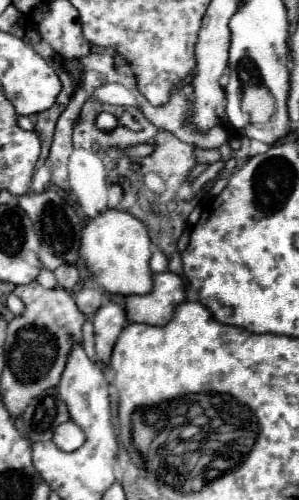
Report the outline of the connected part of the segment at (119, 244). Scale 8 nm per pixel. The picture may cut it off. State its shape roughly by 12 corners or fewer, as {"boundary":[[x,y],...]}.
{"boundary":[[106,209],[82,227],[80,257],[108,293],[152,289],[142,221]]}

